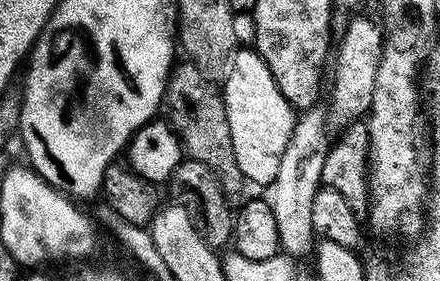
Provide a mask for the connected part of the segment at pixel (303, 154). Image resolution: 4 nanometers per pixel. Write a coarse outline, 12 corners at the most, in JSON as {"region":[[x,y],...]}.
{"region":[[323,107],[299,113],[266,199],[285,253],[313,247],[330,147]]}

